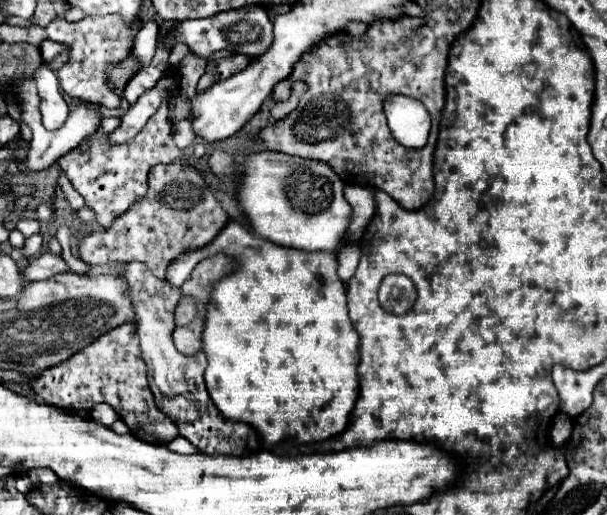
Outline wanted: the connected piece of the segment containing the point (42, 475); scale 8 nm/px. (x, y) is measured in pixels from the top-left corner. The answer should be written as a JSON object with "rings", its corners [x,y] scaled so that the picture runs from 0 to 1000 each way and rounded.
{"rings":[[[58,911],[58,915],[51,915],[48,922],[54,922],[54,938],[61,942],[61,938],[94,938],[94,922],[84,915],[84,911]]]}

